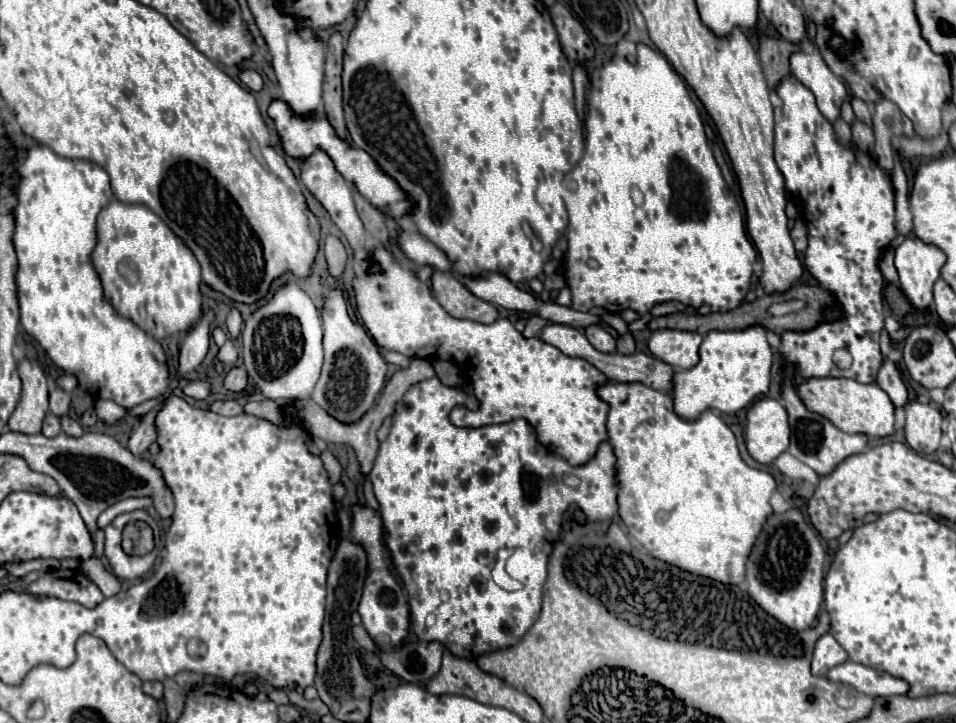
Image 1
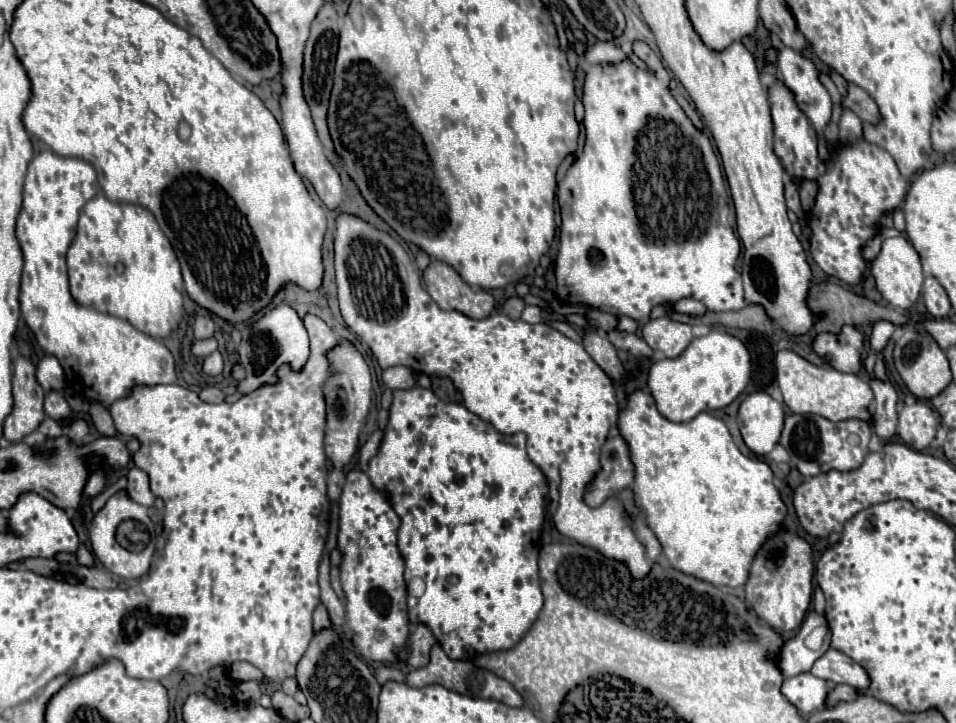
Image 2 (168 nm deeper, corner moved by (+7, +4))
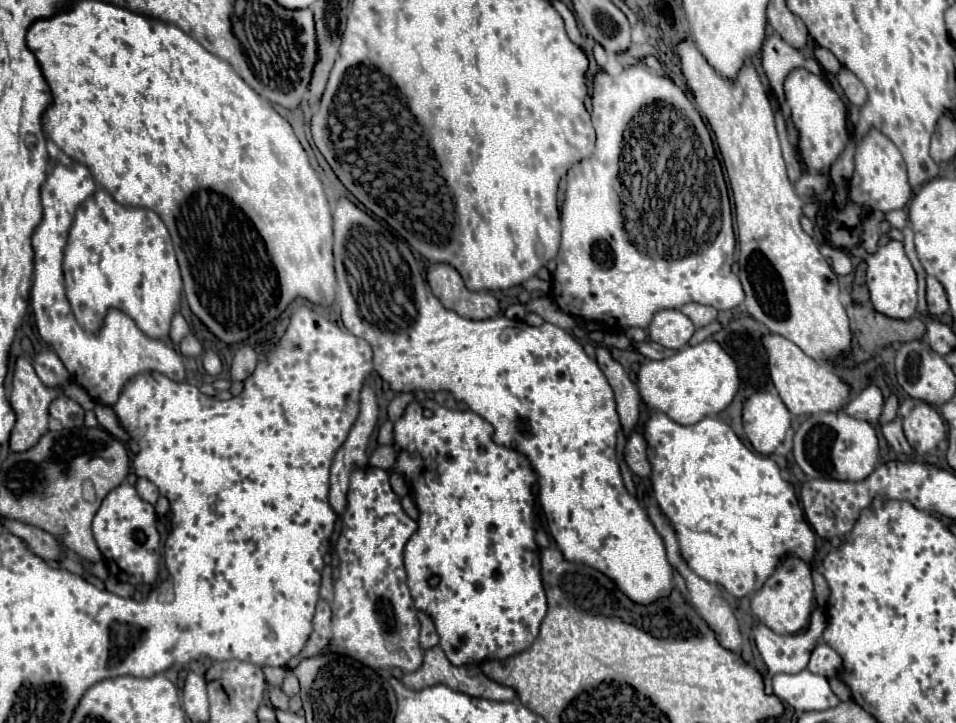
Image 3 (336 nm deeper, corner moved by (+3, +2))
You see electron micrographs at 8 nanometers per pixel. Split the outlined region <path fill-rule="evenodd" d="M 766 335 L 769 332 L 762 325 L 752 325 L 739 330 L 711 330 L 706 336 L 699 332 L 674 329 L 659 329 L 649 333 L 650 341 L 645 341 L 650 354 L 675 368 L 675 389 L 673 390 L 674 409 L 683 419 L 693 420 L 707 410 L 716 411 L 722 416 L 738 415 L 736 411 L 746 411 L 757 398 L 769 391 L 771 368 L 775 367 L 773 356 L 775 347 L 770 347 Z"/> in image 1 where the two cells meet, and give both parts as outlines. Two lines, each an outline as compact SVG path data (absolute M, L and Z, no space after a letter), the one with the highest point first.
M752 325L739 330L711 330L703 336L700 345L700 361L692 369L675 370L675 389L673 390L674 409L683 419L693 420L707 410L716 411L722 416L738 415L736 411L746 411L757 398L765 396L769 391L771 368L775 367L773 356L775 347L770 347L766 335L769 332L762 325Z
M659 329L649 333L650 341L645 341L650 354L657 357L664 363L672 366L675 369L692 369L700 361L700 345L703 341L703 335L699 332L681 331L674 329Z

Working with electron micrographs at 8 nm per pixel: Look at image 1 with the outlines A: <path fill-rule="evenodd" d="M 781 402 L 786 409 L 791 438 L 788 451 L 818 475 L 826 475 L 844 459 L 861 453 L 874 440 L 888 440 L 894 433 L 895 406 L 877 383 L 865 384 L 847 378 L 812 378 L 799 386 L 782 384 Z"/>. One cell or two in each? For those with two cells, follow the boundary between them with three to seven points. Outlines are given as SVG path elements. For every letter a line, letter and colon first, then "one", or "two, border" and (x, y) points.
A: two, border (797, 387), (799, 397), (810, 410), (825, 416), (847, 433), (861, 433), (871, 439)

